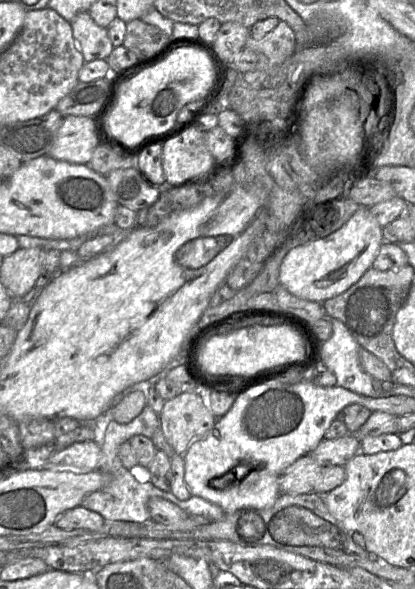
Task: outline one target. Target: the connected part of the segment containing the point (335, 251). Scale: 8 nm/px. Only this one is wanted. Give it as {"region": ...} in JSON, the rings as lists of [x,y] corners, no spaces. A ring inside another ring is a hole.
{"region":[[[360,207],[335,232],[290,250],[280,266],[279,283],[298,298],[323,303],[355,284],[372,267],[383,243],[383,228],[368,207]]]}

